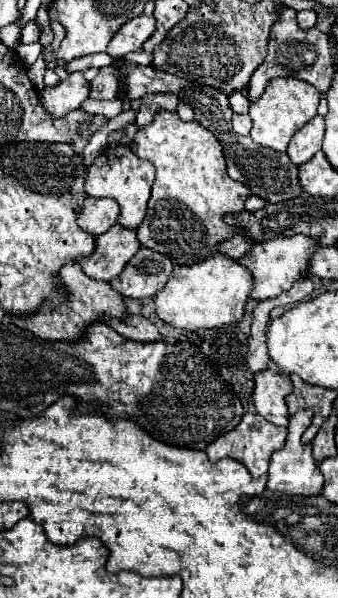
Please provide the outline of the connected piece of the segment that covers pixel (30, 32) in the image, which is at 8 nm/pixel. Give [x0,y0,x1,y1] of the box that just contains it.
[20,20,40,44]

